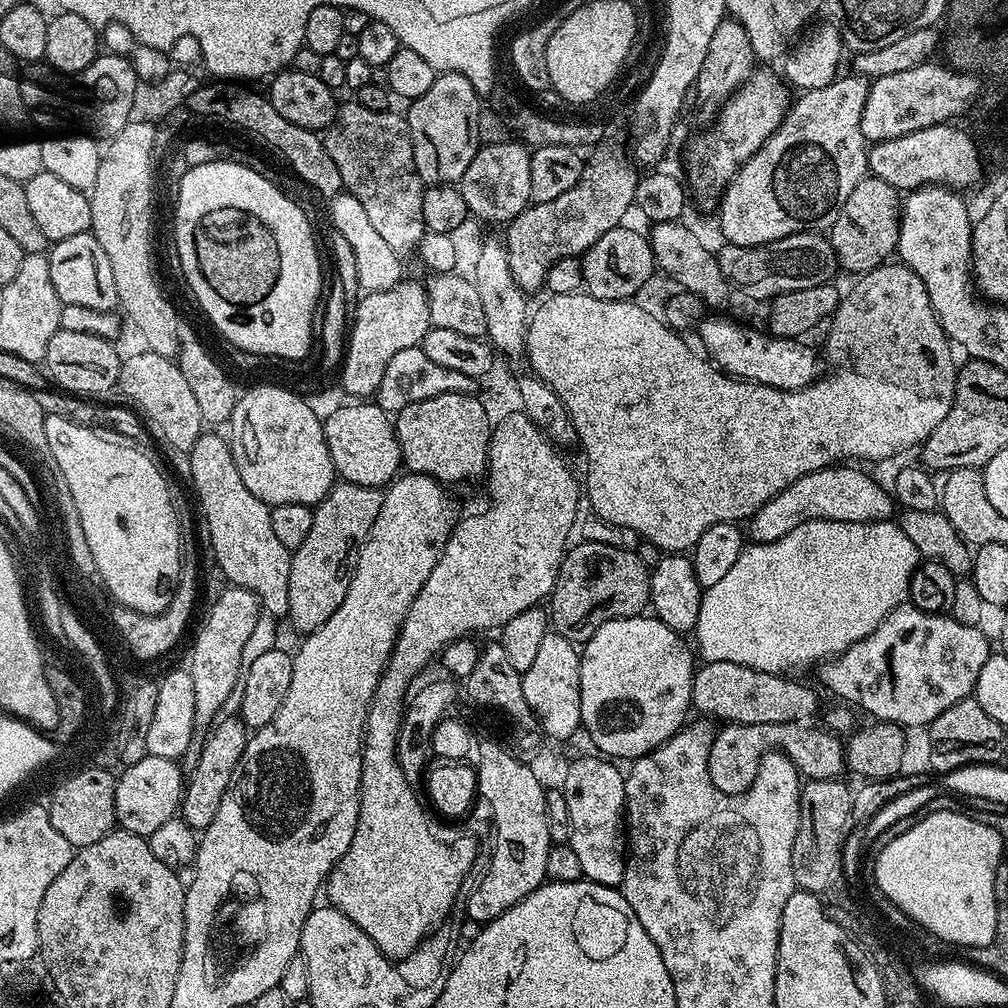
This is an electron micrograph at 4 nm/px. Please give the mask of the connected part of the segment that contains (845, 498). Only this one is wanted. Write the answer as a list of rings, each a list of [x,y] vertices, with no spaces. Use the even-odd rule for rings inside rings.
[[[859,467],[823,468],[814,474],[806,474],[798,478],[798,482],[786,486],[786,490],[770,498],[750,517],[751,539],[757,544],[769,544],[790,534],[794,526],[805,524],[807,520],[833,520],[839,524],[849,524],[889,519],[893,515],[893,497],[885,489],[884,493],[878,485],[872,484],[871,478],[856,468]]]

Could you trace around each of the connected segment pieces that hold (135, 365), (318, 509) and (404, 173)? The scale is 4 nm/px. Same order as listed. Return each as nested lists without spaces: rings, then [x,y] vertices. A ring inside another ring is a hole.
[[[147,350],[133,356],[125,355],[120,366],[118,388],[124,391],[124,400],[138,413],[153,441],[161,440],[177,448],[181,454],[191,452],[194,442],[198,442],[205,431],[206,421],[175,359]]]
[[[337,482],[328,491],[327,498],[315,505],[310,534],[306,534],[306,542],[292,552],[290,562],[287,619],[292,620],[300,634],[318,630],[318,626],[342,606],[360,557],[360,548],[370,534],[370,526],[374,526],[374,518],[378,518],[383,497],[384,492],[378,488]]]
[[[355,102],[341,103],[336,119],[328,125],[322,139],[334,166],[338,166],[341,185],[350,194],[354,194],[358,202],[362,202],[370,223],[377,228],[378,234],[388,243],[390,250],[401,254],[415,253],[426,230],[422,218],[422,198],[426,185],[416,173],[407,119],[400,112],[378,114],[378,110],[366,110],[366,106]]]

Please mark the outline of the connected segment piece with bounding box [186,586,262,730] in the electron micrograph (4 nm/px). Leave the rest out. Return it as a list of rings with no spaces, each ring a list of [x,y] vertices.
[[[235,586],[225,589],[213,602],[204,625],[197,630],[192,661],[186,664],[194,686],[194,718],[200,730],[207,729],[225,711],[224,703],[231,696],[233,699],[242,680],[242,650],[254,630],[254,622],[262,615],[262,605],[250,590]]]

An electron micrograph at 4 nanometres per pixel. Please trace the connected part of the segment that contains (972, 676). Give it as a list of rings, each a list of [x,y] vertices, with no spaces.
[[[905,602],[899,604],[899,606],[896,607],[866,638],[854,642],[846,651],[840,653],[839,656],[823,661],[823,663],[819,665],[820,680],[834,695],[841,696],[841,698],[844,699],[841,701],[847,702],[857,709],[860,707],[864,712],[869,712],[869,714],[872,715],[869,717],[871,717],[873,721],[879,722],[885,720],[891,724],[898,724],[905,730],[913,730],[912,728],[920,727],[920,729],[923,729],[925,726],[932,724],[934,718],[938,718],[938,714],[942,714],[942,710],[950,710],[950,706],[954,706],[958,702],[969,699],[969,697],[975,693],[978,673],[980,673],[982,665],[984,665],[986,658],[990,655],[988,640],[979,631],[981,631],[981,629],[977,627],[977,625],[963,624],[962,622],[956,621],[952,615],[923,612],[915,608],[911,602]]]

